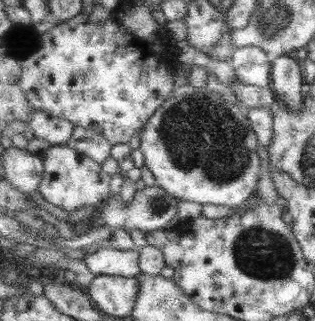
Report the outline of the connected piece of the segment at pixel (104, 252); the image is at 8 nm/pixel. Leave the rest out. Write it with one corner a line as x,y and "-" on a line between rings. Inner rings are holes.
112,246
100,247
94,254
86,256
84,260
96,276
135,277
143,273
138,248
121,250

